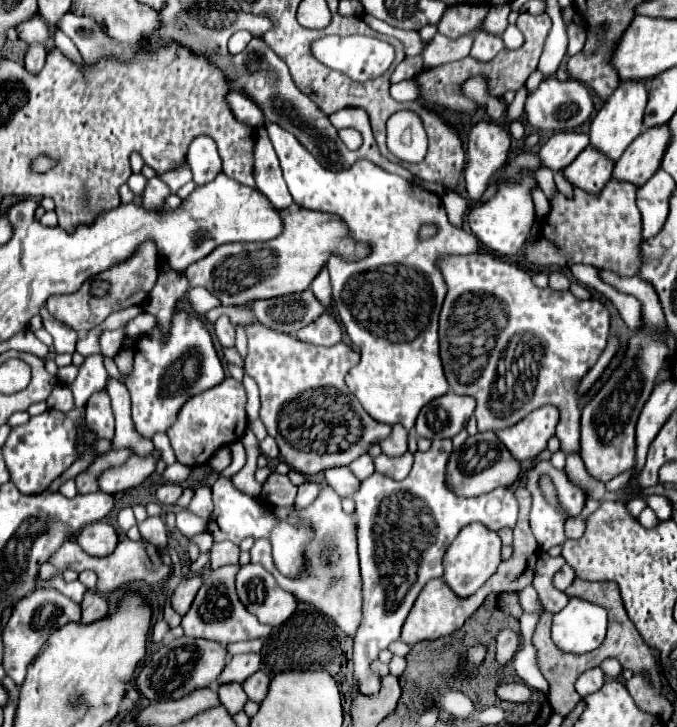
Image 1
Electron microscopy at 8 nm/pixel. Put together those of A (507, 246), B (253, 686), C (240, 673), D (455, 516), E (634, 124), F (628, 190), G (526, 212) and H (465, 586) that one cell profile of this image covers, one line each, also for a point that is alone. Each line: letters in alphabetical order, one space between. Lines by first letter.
A G
B
C
D
E
F
H

